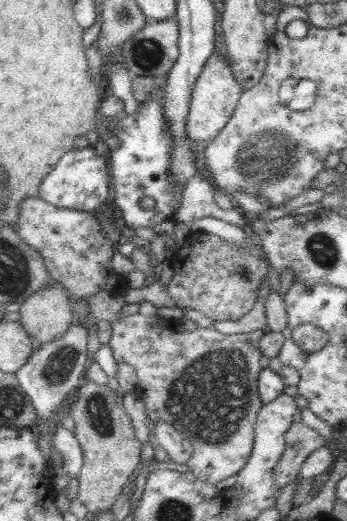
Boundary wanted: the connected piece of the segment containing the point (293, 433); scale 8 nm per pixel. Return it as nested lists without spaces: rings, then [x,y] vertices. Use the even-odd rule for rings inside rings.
[[[302,422],[293,423],[285,435],[286,449],[274,467],[274,482],[278,491],[299,477],[302,463],[313,451],[324,445],[325,439],[315,429]]]

